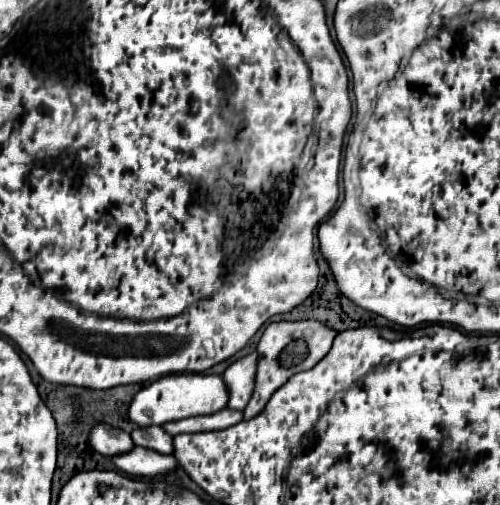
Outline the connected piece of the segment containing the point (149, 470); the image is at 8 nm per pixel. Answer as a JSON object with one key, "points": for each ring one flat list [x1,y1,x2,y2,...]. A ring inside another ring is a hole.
{"points":[[134,447,128,455,118,455,112,459,118,469,122,469,128,475,134,477,158,477,172,473,178,467,178,461,174,455,162,455,150,449]]}

